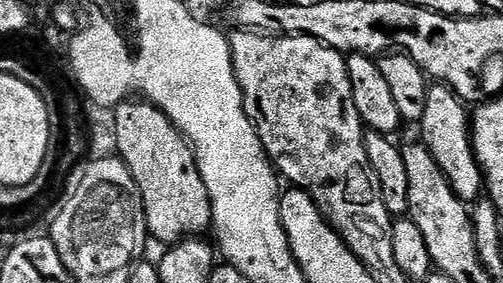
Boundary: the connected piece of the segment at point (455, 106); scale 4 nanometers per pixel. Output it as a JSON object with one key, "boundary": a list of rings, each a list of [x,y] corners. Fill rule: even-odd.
{"boundary":[[[436,83],[428,87],[425,114],[421,121],[421,129],[423,128],[421,142],[429,150],[433,162],[443,172],[443,177],[455,197],[462,202],[475,202],[480,199],[485,185],[482,173],[479,171],[479,164],[475,161],[475,152],[471,149],[469,112],[467,116],[466,111],[468,112],[468,109],[463,101],[446,84]]]}

